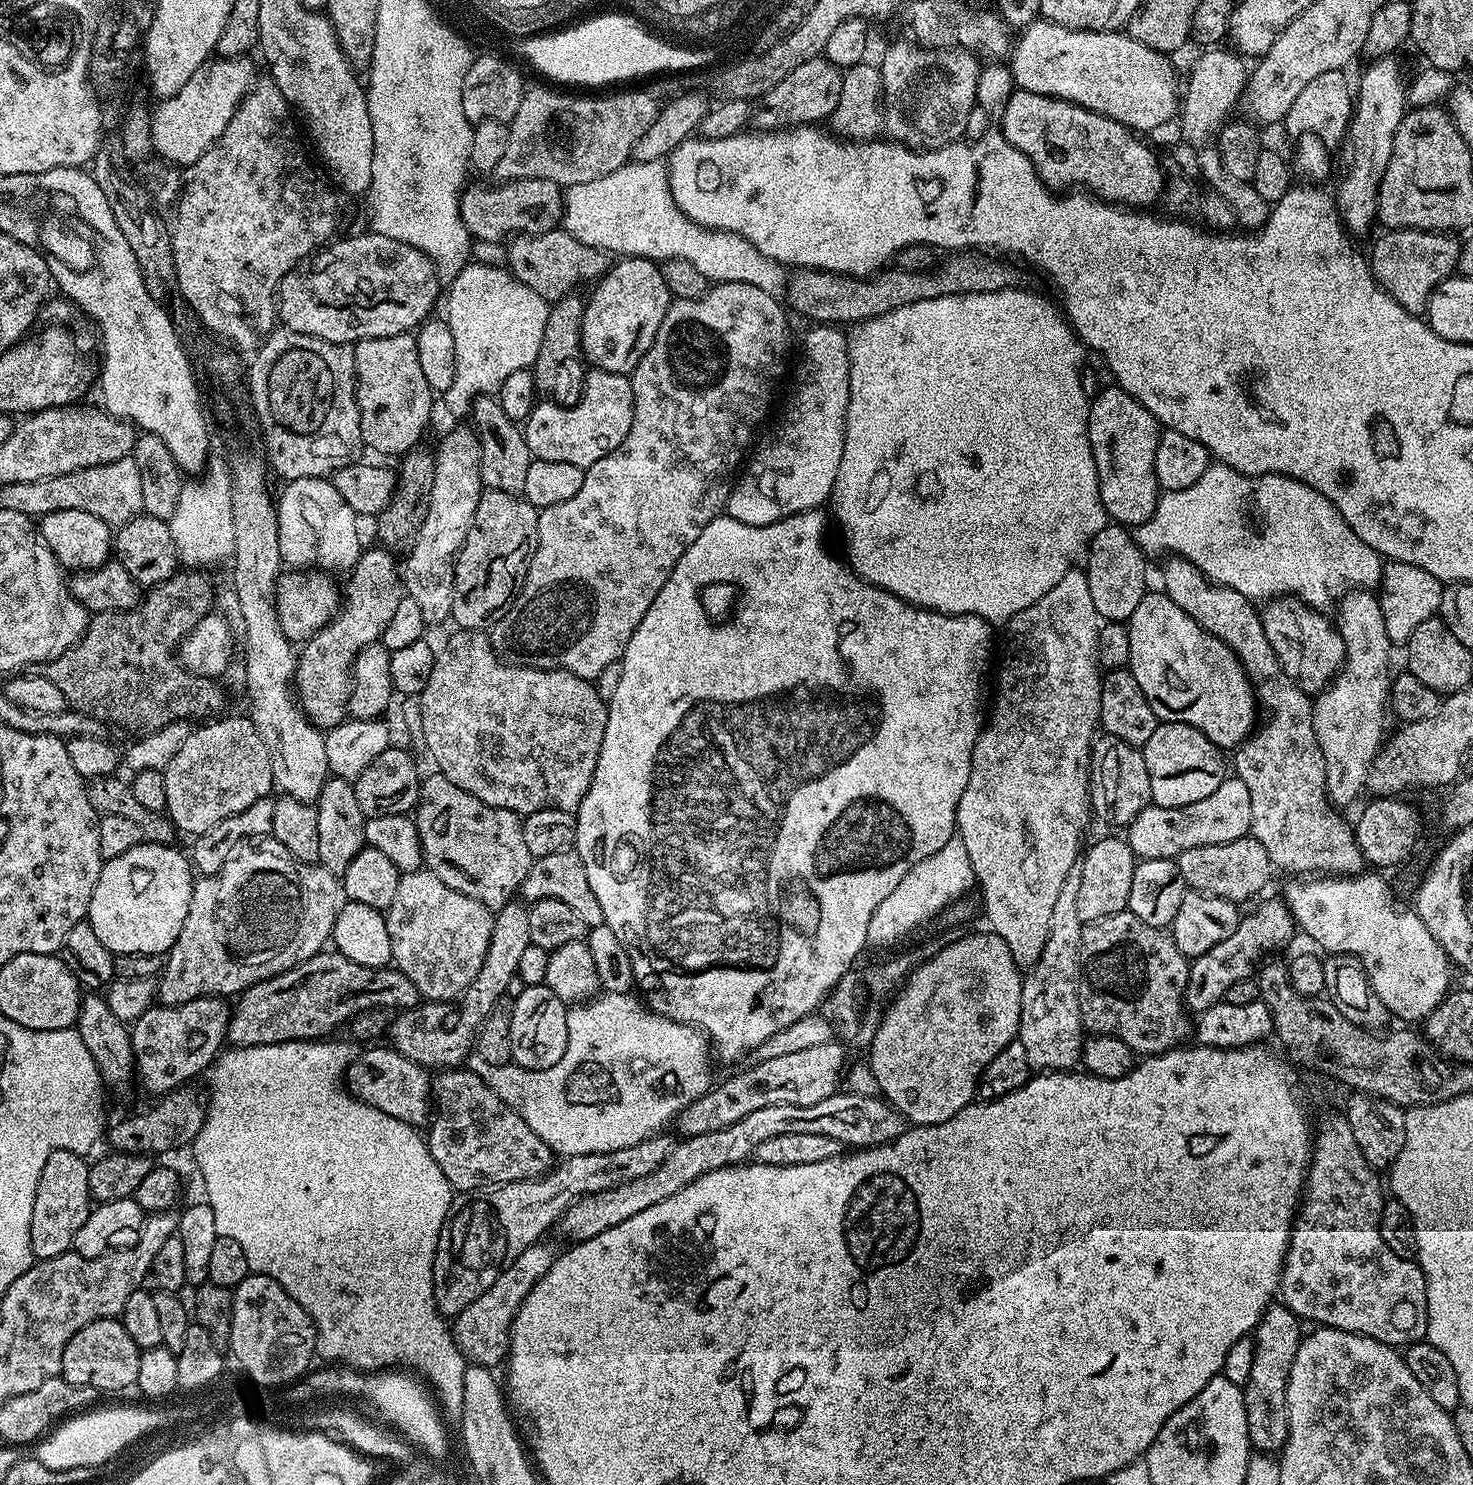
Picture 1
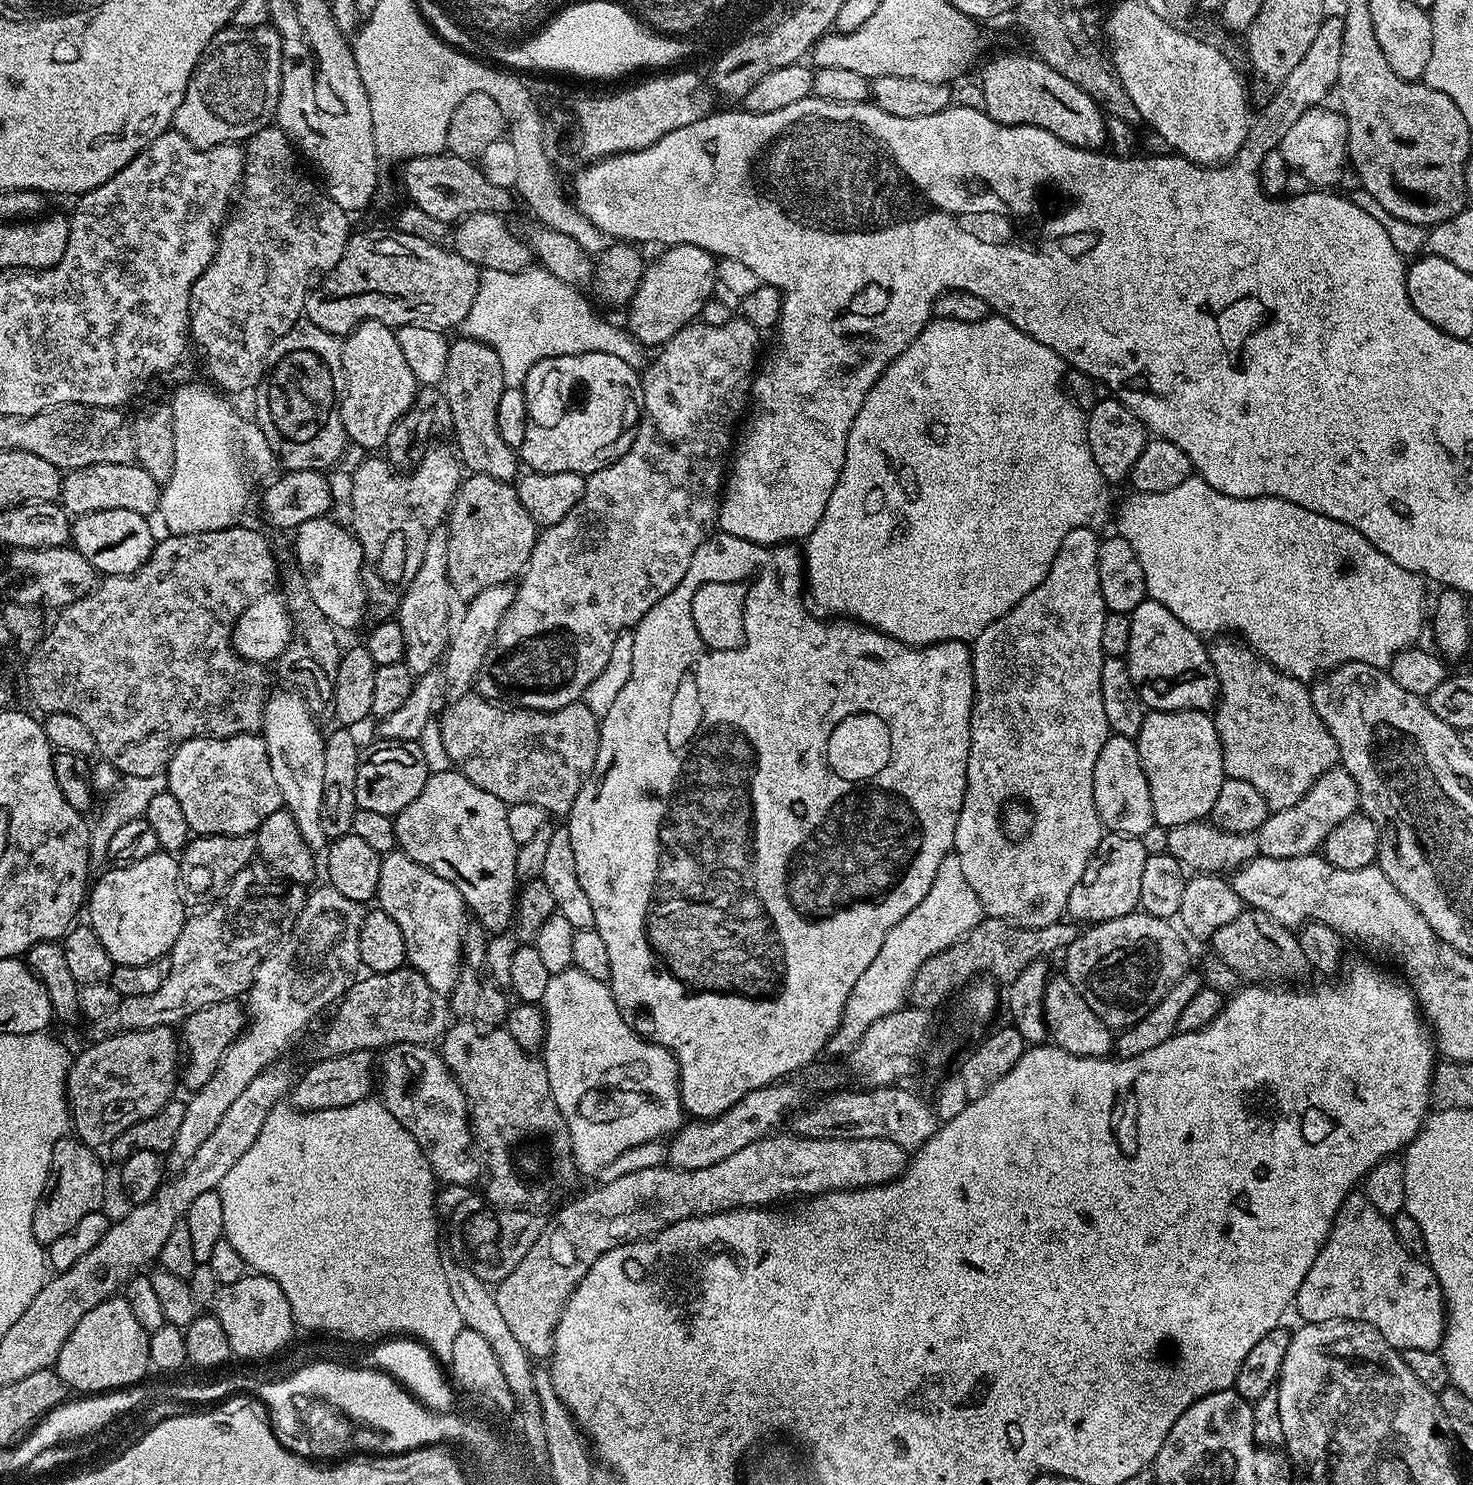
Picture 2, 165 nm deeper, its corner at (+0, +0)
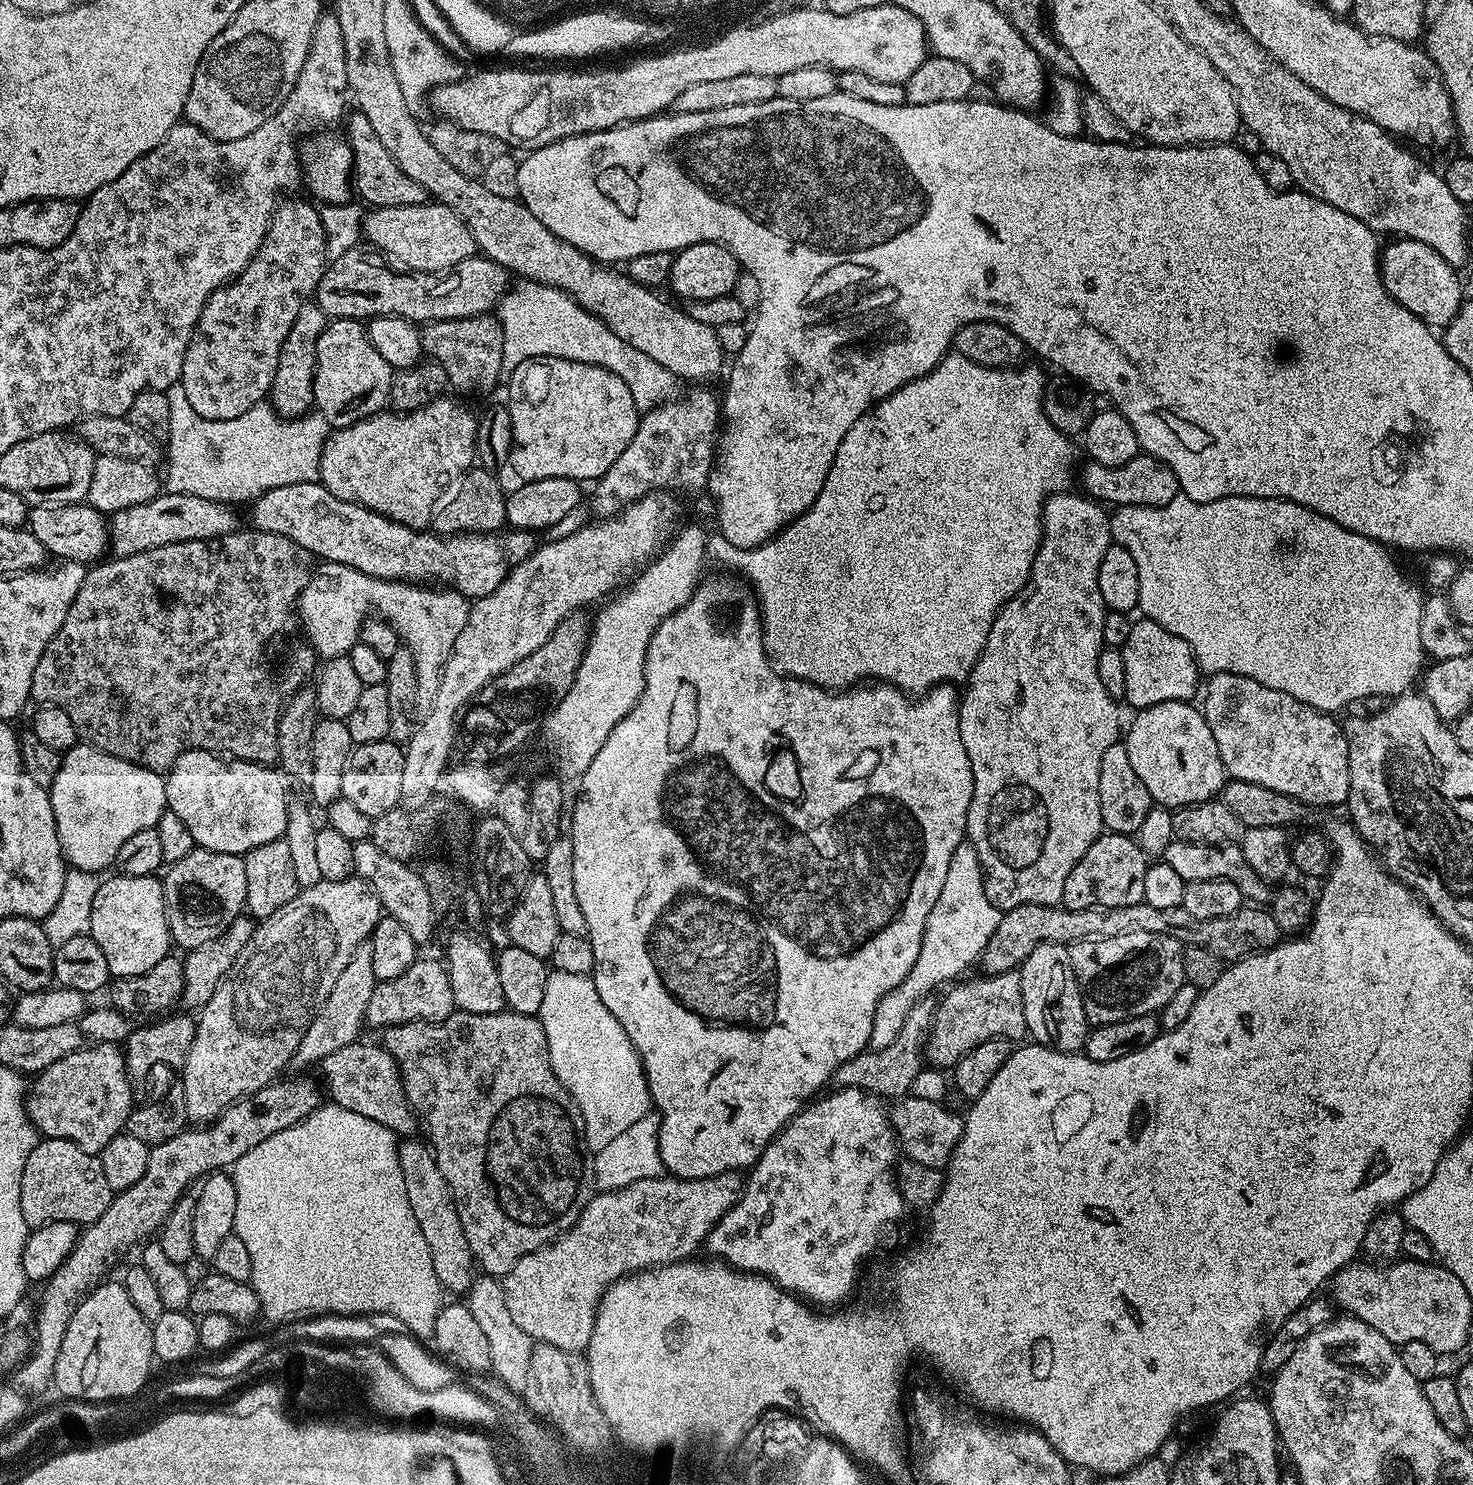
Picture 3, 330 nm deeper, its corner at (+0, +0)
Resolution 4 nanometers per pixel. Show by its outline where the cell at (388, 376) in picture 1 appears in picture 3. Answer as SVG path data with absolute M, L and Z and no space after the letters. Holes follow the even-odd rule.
M343 318L329 319L318 338L316 351L316 377L314 378L314 392L316 394L315 407L326 418L326 422L333 429L349 428L367 416L375 416L389 403L390 386L394 370L386 358L372 345L368 337L367 327L358 320L345 320Z

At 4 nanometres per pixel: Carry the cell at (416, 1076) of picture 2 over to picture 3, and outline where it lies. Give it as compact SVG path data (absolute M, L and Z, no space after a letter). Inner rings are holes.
M357 1042L350 1046L342 1046L335 1054L330 1054L318 1066L318 1072L324 1075L323 1087L330 1095L331 1103L342 1108L354 1110L354 1114L362 1114L362 1118L370 1118L382 1126L386 1126L397 1137L408 1138L417 1131L418 1117L408 1105L404 1093L404 1083L400 1081L400 1068L396 1059L379 1043L364 1044Z

